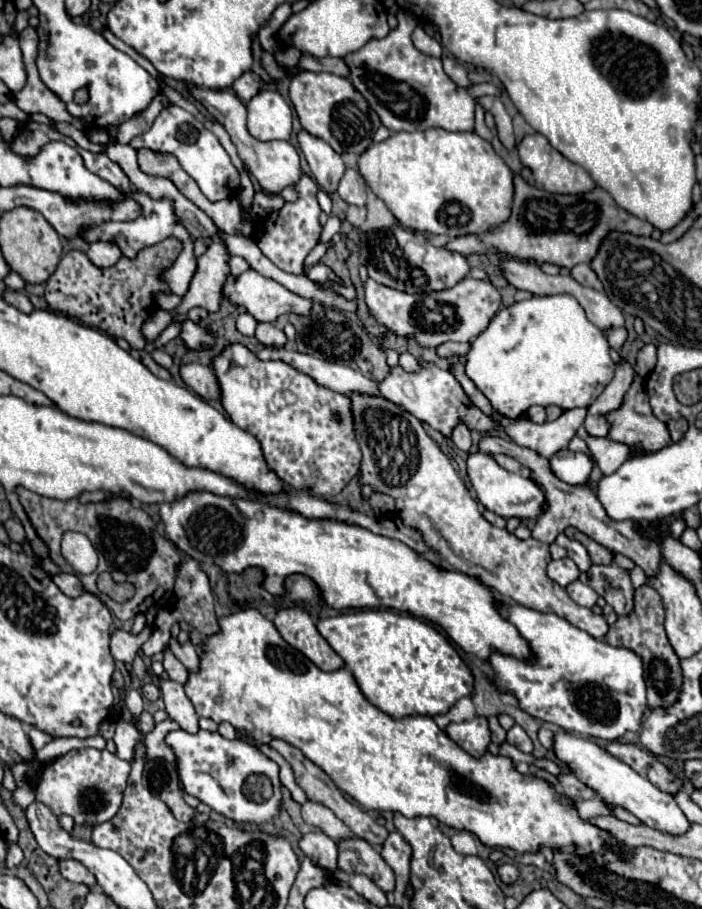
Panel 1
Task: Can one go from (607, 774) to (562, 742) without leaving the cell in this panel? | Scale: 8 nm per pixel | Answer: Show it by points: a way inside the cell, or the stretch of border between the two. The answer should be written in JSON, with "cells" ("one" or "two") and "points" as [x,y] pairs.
{"cells":"one","points":[[604,775]]}

